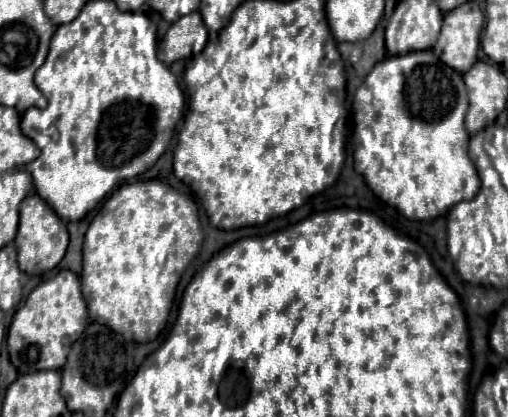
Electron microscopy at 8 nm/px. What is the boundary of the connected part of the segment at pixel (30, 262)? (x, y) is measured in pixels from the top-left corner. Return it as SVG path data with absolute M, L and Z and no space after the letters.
M29 194L21 202L21 212L19 212L19 230L15 236L15 246L17 246L17 260L19 268L27 274L43 274L53 270L65 256L67 246L69 246L69 232L61 218L53 212L53 208L43 202L37 194Z

